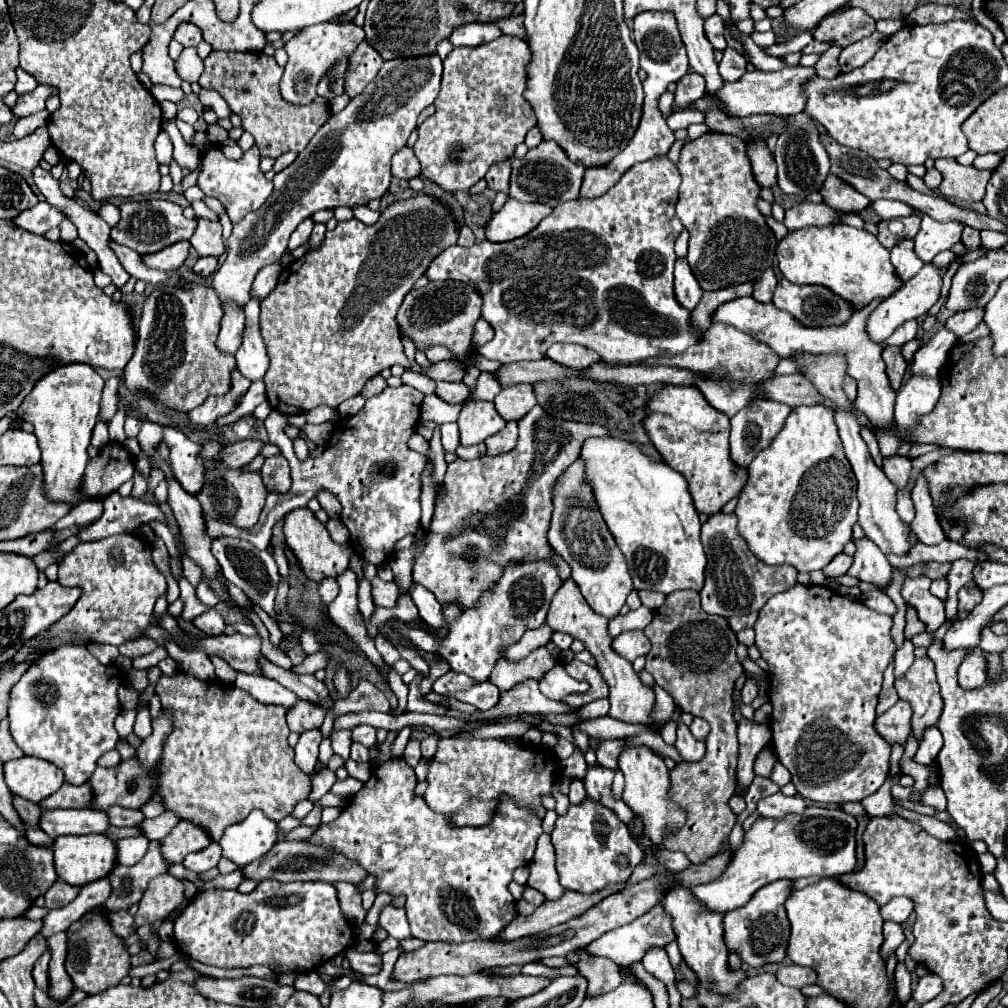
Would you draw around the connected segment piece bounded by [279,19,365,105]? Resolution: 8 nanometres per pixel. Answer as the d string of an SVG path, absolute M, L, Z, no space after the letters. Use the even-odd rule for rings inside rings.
M331 19L327 23L303 29L301 35L293 37L285 45L285 51L289 55L289 63L287 63L283 79L279 83L283 99L287 103L295 103L295 105L313 103L315 97L317 97L315 87L317 87L319 79L323 77L323 73L327 69L331 69L341 57L349 57L363 39L365 39L365 31L357 25L353 25L351 21L337 23L337 19Z

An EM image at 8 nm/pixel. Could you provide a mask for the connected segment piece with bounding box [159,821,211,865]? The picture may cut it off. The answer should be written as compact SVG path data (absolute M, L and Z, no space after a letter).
M179 821L167 837L161 841L161 855L165 857L167 865L183 863L185 855L195 853L199 849L205 849L211 841L207 839L207 833L201 827L195 827L189 821Z

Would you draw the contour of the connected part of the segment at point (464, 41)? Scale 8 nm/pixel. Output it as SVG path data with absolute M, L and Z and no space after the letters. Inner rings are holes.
M467 23L463 27L457 27L451 33L451 43L455 47L477 47L487 41L493 41L501 37L501 29L495 27L495 23Z

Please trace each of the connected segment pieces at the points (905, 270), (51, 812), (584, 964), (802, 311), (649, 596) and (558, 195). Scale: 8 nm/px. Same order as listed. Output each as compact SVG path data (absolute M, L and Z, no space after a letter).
M901 239L891 249L891 263L903 281L909 281L923 267L923 261L913 251L913 239Z
M41 809L39 827L51 839L59 835L105 833L109 827L107 815L95 809Z
M585 955L581 957L579 969L583 975L587 975L587 981L589 981L587 995L603 995L607 991L615 991L615 987L619 987L623 981L619 975L619 967L603 957L589 959Z
M787 279L777 281L773 303L807 327L843 325L855 313L845 299L837 297L827 287L793 285Z
M637 591L639 593L639 599L645 607L649 609L659 609L663 603L665 603L665 595L659 595L659 593L651 593L651 591Z
M541 141L537 147L529 149L523 159L511 161L511 193L509 197L517 201L535 201L549 207L555 207L563 201L577 199L579 187L583 183L585 167L581 163L573 163L567 159L565 151L555 141Z

